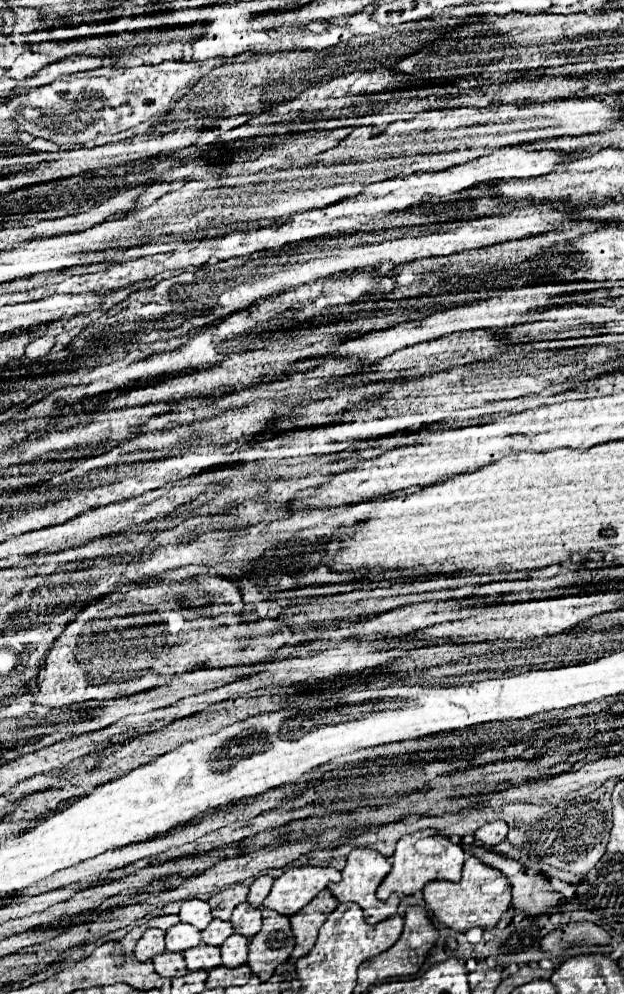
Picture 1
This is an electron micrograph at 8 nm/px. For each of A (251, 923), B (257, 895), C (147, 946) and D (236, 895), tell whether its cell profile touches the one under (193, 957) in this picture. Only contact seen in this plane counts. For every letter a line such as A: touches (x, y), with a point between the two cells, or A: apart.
A: apart
B: apart
C: apart
D: apart

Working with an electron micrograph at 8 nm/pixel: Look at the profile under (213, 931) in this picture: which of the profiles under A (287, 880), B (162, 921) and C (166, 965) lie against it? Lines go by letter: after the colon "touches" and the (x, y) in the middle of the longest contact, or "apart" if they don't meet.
A: apart
B: apart
C: apart

